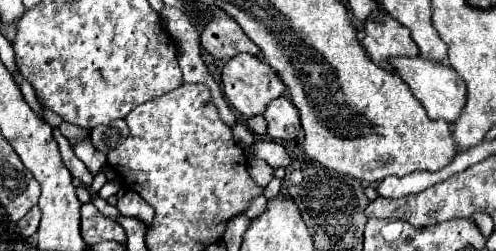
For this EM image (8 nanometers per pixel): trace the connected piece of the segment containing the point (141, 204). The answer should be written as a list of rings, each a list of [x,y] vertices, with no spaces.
[[[122,189],[118,193],[117,208],[128,217],[136,217],[147,227],[152,224],[155,212],[136,192]]]

